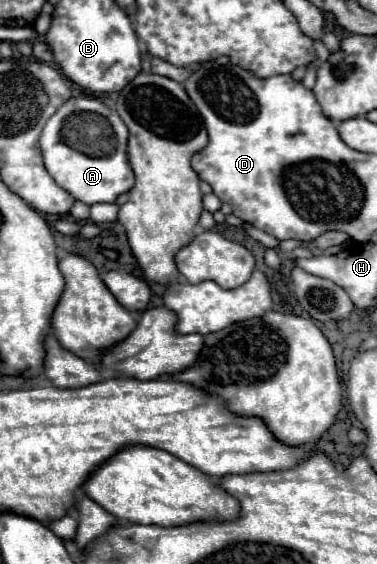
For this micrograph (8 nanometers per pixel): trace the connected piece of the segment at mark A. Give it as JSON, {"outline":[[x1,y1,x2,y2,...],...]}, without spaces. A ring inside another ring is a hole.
{"outline":[[70,98,46,122,40,148,44,166,54,182,84,204,116,202,116,198,134,186,134,174,128,166,128,128,104,102,96,98]]}

